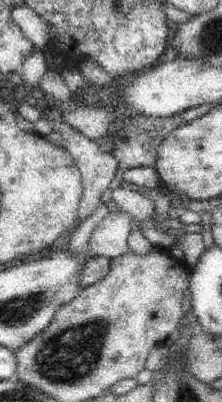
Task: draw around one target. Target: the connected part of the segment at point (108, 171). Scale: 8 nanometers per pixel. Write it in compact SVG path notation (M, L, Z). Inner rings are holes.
M39 118L37 123L34 123L33 131L45 138L49 138L52 136L52 133L57 132L64 140L65 149L70 153L70 156L79 168L84 187L77 214L77 219L80 222L79 225L81 225L83 221L87 221L99 208L101 195L108 190L115 173L117 173L117 160L113 156L106 155L106 153L101 154L97 142L87 139L69 124L56 123L52 120Z

